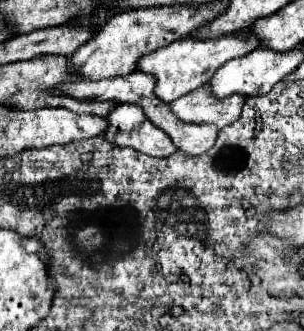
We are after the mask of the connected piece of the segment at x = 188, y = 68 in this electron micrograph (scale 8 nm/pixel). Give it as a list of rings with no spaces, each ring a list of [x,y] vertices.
[[[225,34],[221,38],[211,38],[209,42],[193,42],[193,38],[179,38],[173,44],[145,54],[139,60],[139,70],[153,74],[157,78],[155,94],[163,102],[173,102],[191,90],[203,86],[213,78],[213,74],[229,60],[241,58],[257,48],[257,38],[237,38],[237,34]]]

